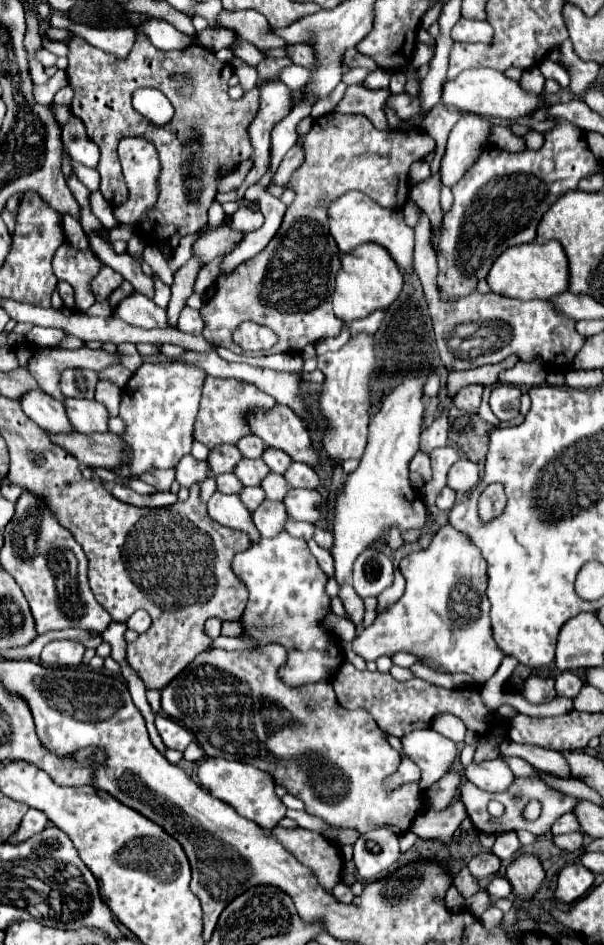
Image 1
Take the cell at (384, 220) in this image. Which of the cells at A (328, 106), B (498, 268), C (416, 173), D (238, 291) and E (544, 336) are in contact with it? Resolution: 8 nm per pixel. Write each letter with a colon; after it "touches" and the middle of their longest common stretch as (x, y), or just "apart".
A: apart
B: apart
C: apart
D: touches (341, 197)
E: touches (413, 251)

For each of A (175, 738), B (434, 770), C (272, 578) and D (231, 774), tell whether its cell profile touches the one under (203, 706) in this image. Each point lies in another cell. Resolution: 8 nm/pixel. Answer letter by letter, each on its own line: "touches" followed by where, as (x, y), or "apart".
A: touches (181, 724)
B: touches (421, 787)
C: touches (285, 663)
D: touches (246, 763)

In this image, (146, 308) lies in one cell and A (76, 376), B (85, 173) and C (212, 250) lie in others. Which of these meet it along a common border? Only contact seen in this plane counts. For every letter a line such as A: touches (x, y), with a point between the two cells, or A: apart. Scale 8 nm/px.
A: apart
B: apart
C: apart

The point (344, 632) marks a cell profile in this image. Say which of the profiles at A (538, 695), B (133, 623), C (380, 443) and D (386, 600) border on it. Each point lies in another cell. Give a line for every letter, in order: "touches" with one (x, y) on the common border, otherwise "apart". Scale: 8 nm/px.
A: apart
B: apart
C: touches (352, 622)
D: apart

